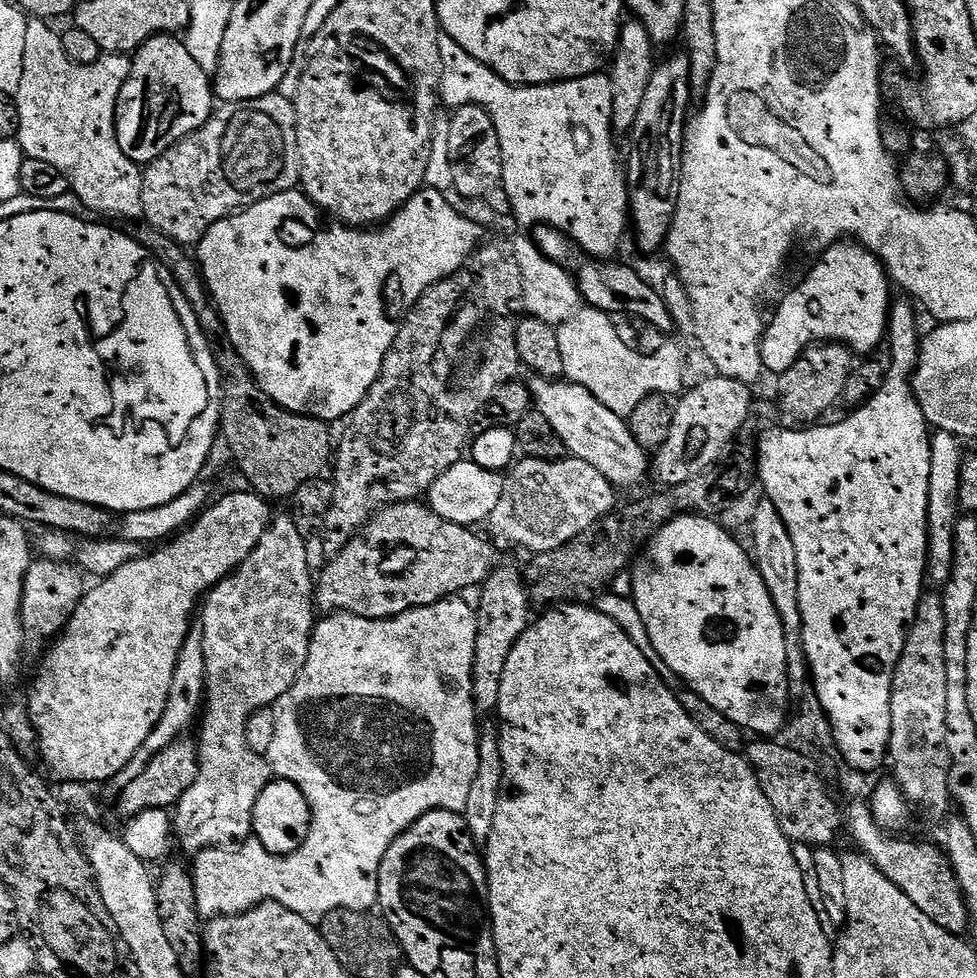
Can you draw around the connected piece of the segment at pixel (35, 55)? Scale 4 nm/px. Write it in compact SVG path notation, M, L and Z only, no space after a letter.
M39 18L29 19L28 29L26 30L26 50L24 51L22 80L20 82L19 90L14 93L20 148L23 150L27 159L37 160L38 162L47 162L49 166L54 166L54 170L62 170L62 174L68 180L69 189L76 193L77 198L83 202L85 209L87 209L89 213L97 212L97 214L100 215L97 217L100 218L108 218L104 216L139 217L144 211L144 207L140 201L144 174L141 165L137 163L137 161L126 158L126 154L122 154L122 146L118 146L118 138L116 137L116 103L120 97L122 86L128 77L128 70L130 67L129 57L124 54L104 54L101 55L99 60L96 60L92 64L71 64L62 50L60 38L61 33L59 31L55 32L55 30L52 29L52 26L50 26L49 21L41 20Z

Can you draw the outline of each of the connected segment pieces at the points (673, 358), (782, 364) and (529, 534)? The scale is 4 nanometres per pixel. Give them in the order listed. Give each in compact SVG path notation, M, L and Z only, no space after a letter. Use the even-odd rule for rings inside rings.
M520 236L517 240L513 239L511 245L522 270L523 311L542 322L559 326L556 328L558 350L562 352L564 376L571 383L590 390L590 394L594 394L594 398L598 398L598 402L602 402L606 410L614 410L614 414L622 417L631 414L634 406L642 402L642 398L681 391L680 375L684 372L684 360L680 357L678 345L668 342L653 356L643 356L629 341L627 344L620 337L619 330L612 325L613 317L609 313L584 306L581 307L581 312L570 317L576 303L579 305L582 300L580 289L572 275L565 272L562 266L539 255L535 239L528 237L527 240ZM568 318L561 326L560 323Z
M837 242L823 249L824 257L808 272L808 277L793 292L784 296L784 301L776 308L772 321L767 321L764 335L760 337L760 358L765 369L779 374L790 370L798 357L821 342L835 342L851 348L856 354L872 354L879 344L883 345L888 330L890 299L890 277L883 264L873 252L859 242Z
M520 458L511 465L510 471L504 476L504 489L502 496L498 498L498 504L494 506L494 510L488 515L487 527L492 527L500 536L505 536L512 544L517 544L520 548L529 548L529 553L549 552L550 550L558 550L558 546L566 546L566 542L570 542L578 534L582 534L590 526L594 526L603 516L608 515L613 508L617 507L618 499L617 489L602 474L598 474L598 470L594 470L594 466L590 466L590 462L582 462L575 458L561 458L558 460L533 460Z

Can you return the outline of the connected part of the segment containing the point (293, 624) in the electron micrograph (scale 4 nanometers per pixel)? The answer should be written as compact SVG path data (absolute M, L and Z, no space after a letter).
M273 515L272 522L268 529L262 534L262 538L256 543L256 549L244 559L236 571L225 576L211 592L207 593L202 600L202 612L204 608L204 680L208 683L208 701L202 704L202 716L204 721L200 724L200 736L198 735L198 757L200 765L194 778L194 782L182 794L180 803L174 808L174 836L180 844L190 854L197 854L206 848L222 848L238 846L253 835L252 819L254 818L254 806L258 802L258 794L266 787L270 779L270 765L261 753L258 753L248 745L248 739L244 733L244 726L248 722L248 717L260 708L275 705L276 700L290 690L290 686L300 677L300 670L308 657L308 642L312 639L314 619L314 572L308 569L308 548L306 537L298 534L298 526L294 526L291 515Z

